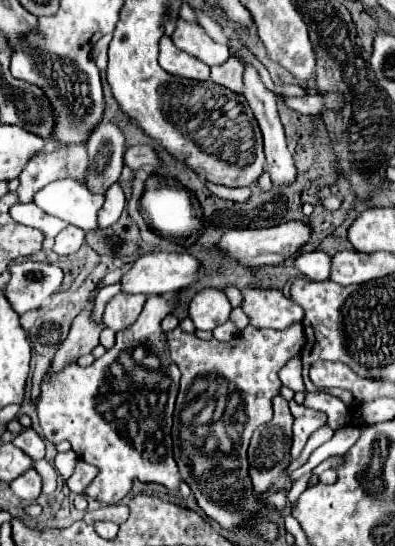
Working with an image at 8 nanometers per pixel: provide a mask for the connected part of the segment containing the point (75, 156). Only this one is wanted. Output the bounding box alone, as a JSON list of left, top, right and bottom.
[17,145,87,203]

